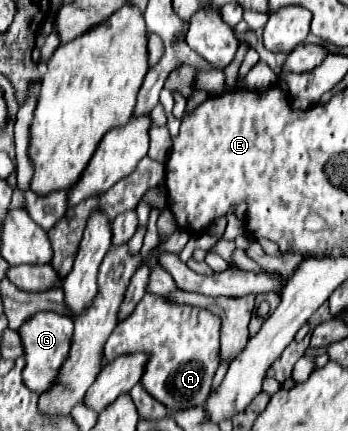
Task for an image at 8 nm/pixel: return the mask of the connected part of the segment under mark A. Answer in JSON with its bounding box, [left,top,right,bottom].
[104,293,221,411]

